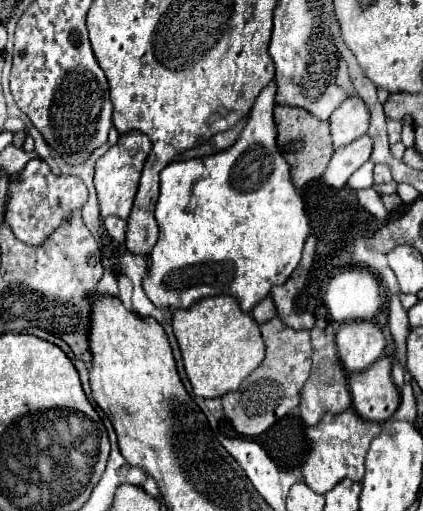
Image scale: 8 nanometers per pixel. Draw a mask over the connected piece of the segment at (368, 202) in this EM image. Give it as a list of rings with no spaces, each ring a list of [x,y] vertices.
[[[358,190],[356,196],[358,196],[358,204],[378,220],[384,220],[388,216],[388,210],[382,204],[382,198],[374,190]]]

